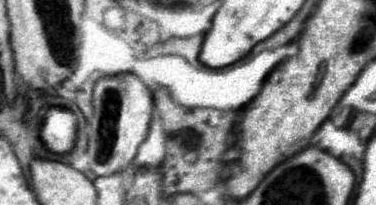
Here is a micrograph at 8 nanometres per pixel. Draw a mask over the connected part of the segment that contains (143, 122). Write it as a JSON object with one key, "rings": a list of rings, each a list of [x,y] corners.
{"rings":[[[134,74],[102,78],[94,86],[94,116],[88,130],[90,170],[96,176],[110,176],[124,170],[146,140],[152,120],[152,92]]]}

